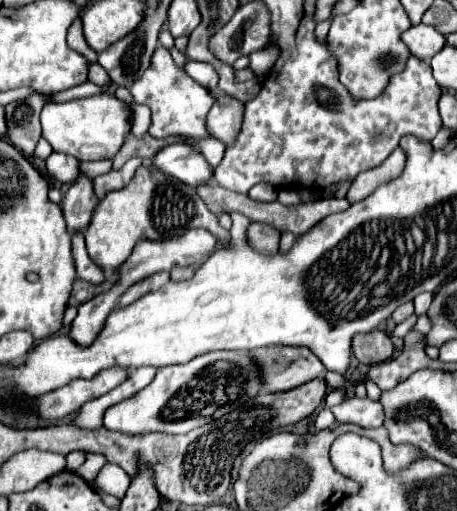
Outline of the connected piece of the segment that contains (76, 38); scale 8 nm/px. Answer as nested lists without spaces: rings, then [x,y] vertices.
[[[76,20],[72,26],[70,26],[70,30],[68,30],[68,46],[72,48],[72,50],[78,50],[88,62],[96,62],[96,58],[98,58],[98,54],[86,44],[86,40],[84,40],[84,34],[82,34],[82,22],[80,20]]]

